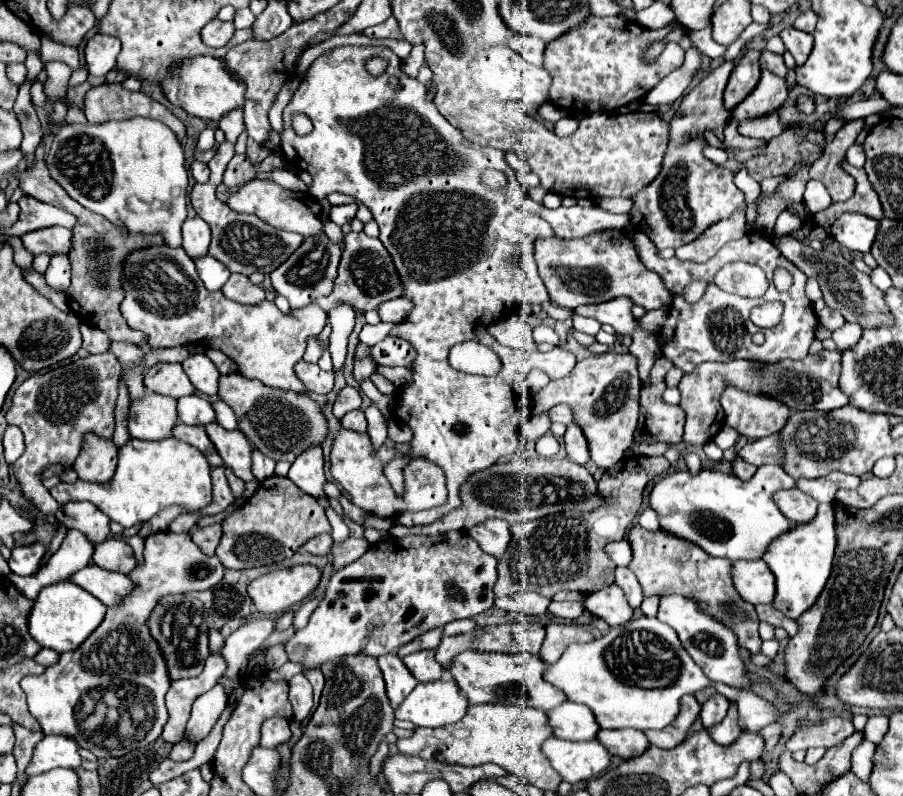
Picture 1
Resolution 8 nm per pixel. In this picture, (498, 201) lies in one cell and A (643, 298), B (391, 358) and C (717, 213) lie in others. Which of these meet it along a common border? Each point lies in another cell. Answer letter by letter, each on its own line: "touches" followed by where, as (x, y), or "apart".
A: touches (538, 269)
B: touches (411, 343)
C: touches (629, 219)

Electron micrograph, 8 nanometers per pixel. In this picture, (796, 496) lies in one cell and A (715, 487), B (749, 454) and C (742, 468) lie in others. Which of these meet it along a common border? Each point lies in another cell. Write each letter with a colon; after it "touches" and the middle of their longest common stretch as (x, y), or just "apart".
A: touches (777, 504)
B: apart
C: apart

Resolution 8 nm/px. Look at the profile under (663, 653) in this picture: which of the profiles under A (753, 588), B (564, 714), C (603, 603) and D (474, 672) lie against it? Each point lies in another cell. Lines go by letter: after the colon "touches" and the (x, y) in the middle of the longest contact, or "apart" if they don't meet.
A: apart
B: touches (589, 709)
C: touches (625, 623)
D: touches (552, 684)

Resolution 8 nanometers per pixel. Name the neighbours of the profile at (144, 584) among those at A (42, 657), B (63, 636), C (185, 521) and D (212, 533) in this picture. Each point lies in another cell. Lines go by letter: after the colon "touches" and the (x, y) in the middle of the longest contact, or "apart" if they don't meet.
A: touches (55, 664)
B: touches (87, 636)
C: touches (178, 533)
D: touches (199, 547)

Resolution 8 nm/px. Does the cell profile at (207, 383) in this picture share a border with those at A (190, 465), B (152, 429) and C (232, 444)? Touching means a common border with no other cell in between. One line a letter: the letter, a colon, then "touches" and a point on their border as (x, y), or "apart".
A: apart
B: apart
C: apart

